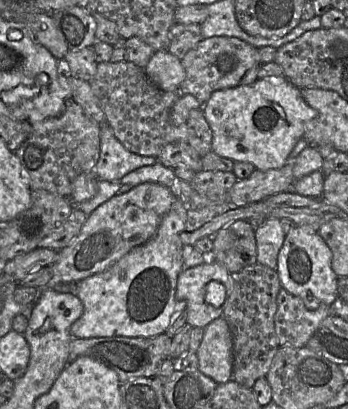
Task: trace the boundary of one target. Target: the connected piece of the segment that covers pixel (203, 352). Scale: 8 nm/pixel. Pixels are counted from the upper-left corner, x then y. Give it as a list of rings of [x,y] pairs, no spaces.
[[[219,317],[205,327],[197,357],[198,369],[218,384],[224,384],[232,379],[233,340],[225,318]]]

